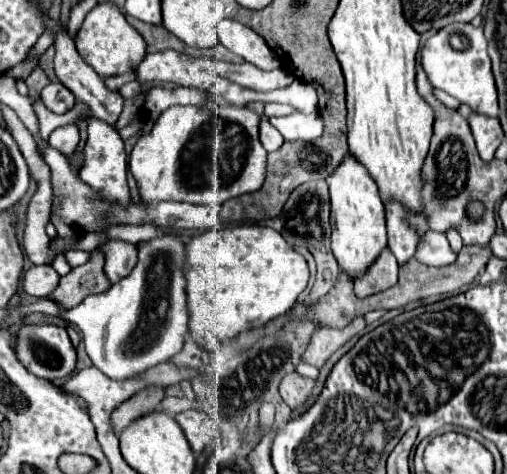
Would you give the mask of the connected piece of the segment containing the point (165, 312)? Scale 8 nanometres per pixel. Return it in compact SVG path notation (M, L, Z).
M176 235L150 239L138 249L138 265L120 283L100 295L86 297L78 307L61 313L55 302L40 299L37 303L19 306L25 316L44 313L65 319L80 327L86 353L96 369L116 381L132 379L146 369L174 357L188 331L188 305L184 291L184 241Z

